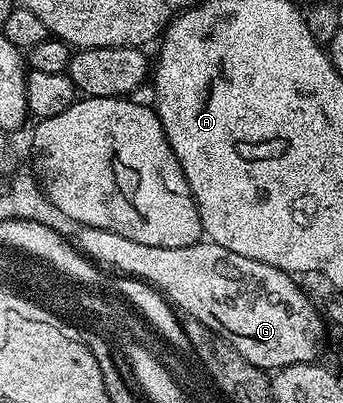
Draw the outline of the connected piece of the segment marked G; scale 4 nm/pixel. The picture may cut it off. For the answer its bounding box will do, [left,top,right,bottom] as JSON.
[79,226,325,373]

